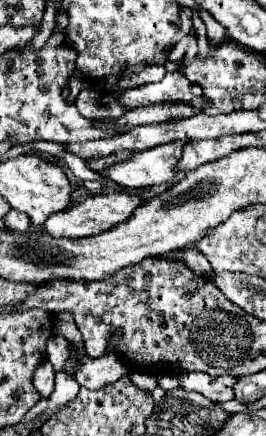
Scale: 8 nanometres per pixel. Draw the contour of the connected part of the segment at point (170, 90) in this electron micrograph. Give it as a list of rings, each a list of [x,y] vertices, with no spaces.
[[[169,72],[161,82],[155,84],[143,84],[133,90],[127,90],[121,96],[121,104],[127,108],[139,108],[147,104],[157,104],[157,102],[189,102],[189,96],[199,96],[203,94],[201,86],[191,82],[185,74],[181,72]]]

